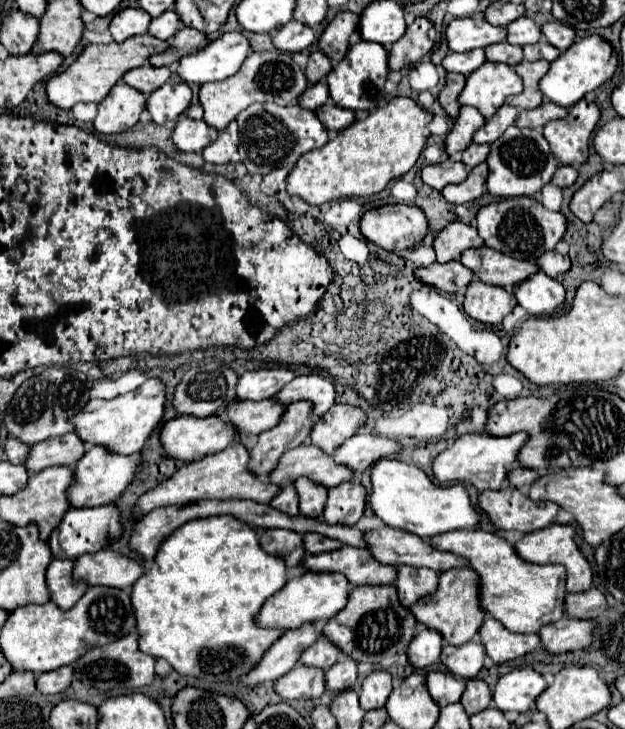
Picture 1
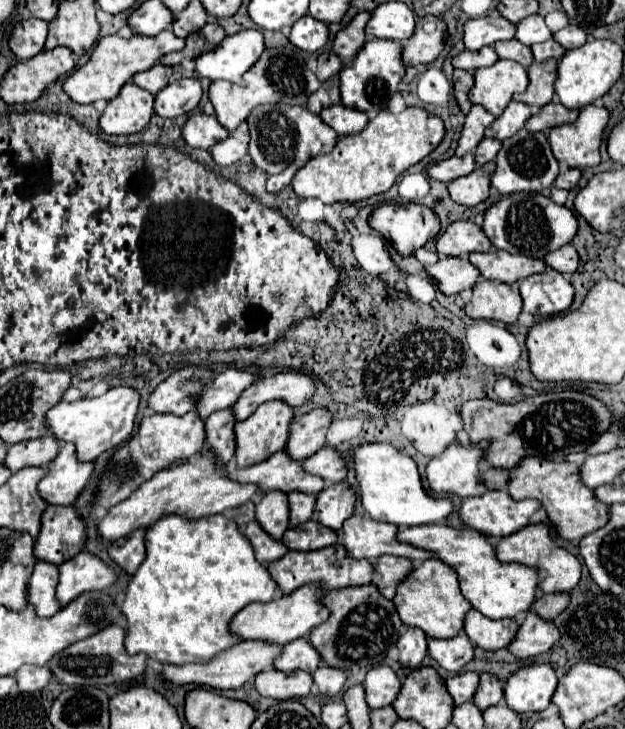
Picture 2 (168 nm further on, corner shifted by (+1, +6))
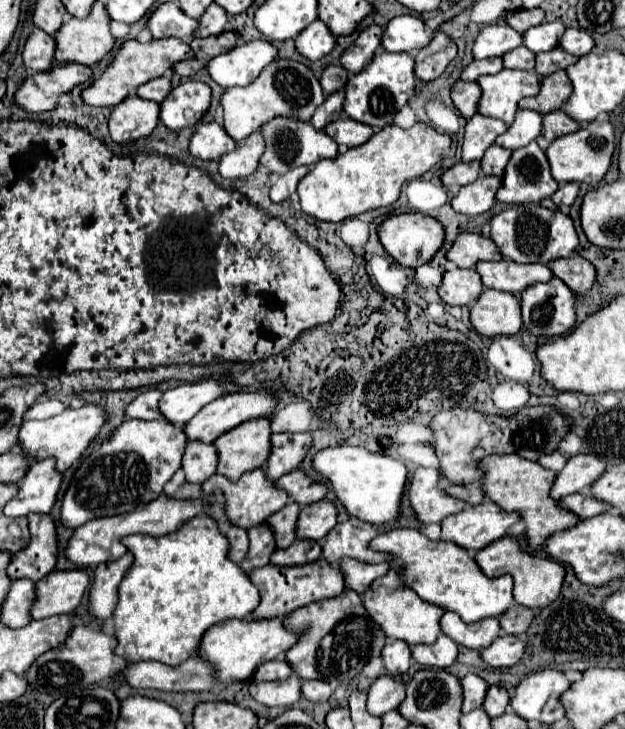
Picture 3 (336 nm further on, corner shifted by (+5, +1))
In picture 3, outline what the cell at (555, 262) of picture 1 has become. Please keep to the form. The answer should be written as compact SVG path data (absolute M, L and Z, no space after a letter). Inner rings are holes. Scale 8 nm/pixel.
M577 253L571 257L563 257L563 259L555 259L547 265L553 275L557 275L559 279L563 279L563 283L573 291L573 293L585 293L591 289L593 281L595 281L595 269L589 261L585 261L583 257L579 257Z

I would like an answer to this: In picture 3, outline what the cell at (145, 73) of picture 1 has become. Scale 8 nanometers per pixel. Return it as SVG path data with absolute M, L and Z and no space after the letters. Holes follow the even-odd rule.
M157 77L157 79L151 79L149 83L143 83L137 89L137 95L141 99L149 99L149 101L161 103L167 97L169 91L171 91L171 81L167 77Z

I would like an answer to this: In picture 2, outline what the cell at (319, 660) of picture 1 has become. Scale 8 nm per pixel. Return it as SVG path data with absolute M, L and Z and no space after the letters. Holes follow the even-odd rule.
M299 638L289 642L281 650L281 656L277 656L273 662L273 668L281 672L293 672L299 668L313 674L319 664L321 662L319 662L319 654L315 654L315 648L305 638Z

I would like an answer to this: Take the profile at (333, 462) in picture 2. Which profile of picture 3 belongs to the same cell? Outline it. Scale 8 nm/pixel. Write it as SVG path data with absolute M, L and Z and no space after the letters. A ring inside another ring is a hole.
M295 469L295 471L287 473L287 475L283 475L277 481L277 487L285 489L299 505L321 501L327 495L327 485L323 481L307 477L301 469Z

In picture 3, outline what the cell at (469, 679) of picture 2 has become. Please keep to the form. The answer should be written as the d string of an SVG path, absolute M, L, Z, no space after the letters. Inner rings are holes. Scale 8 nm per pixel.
M469 673L461 679L461 687L463 687L463 709L461 711L467 713L467 711L473 711L473 709L481 707L485 691L487 691L489 685L481 677Z

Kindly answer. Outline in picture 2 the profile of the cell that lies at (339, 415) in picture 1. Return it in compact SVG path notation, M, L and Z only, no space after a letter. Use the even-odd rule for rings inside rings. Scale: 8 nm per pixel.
M325 408L311 410L291 422L285 452L293 460L305 460L325 446L325 434L331 424L331 412Z

